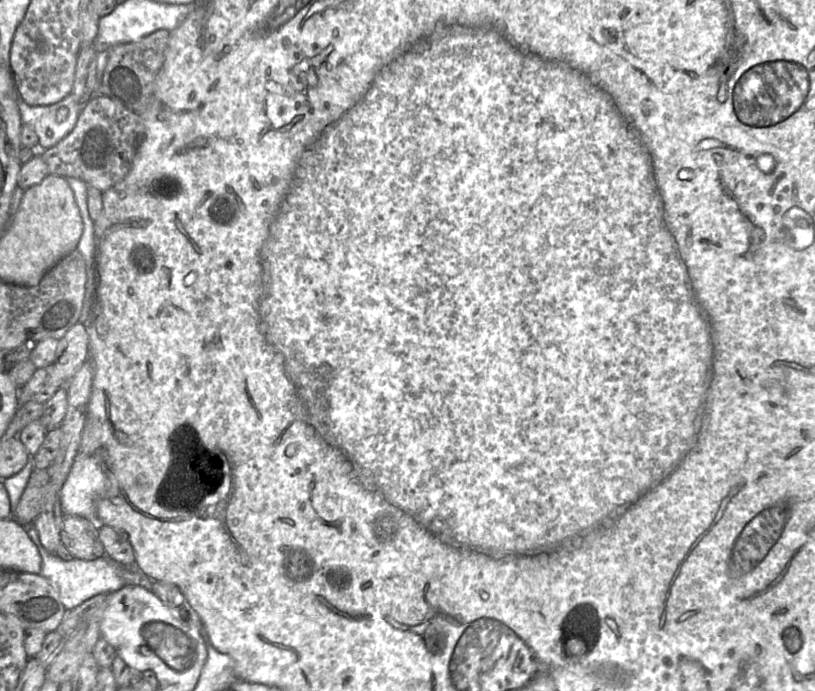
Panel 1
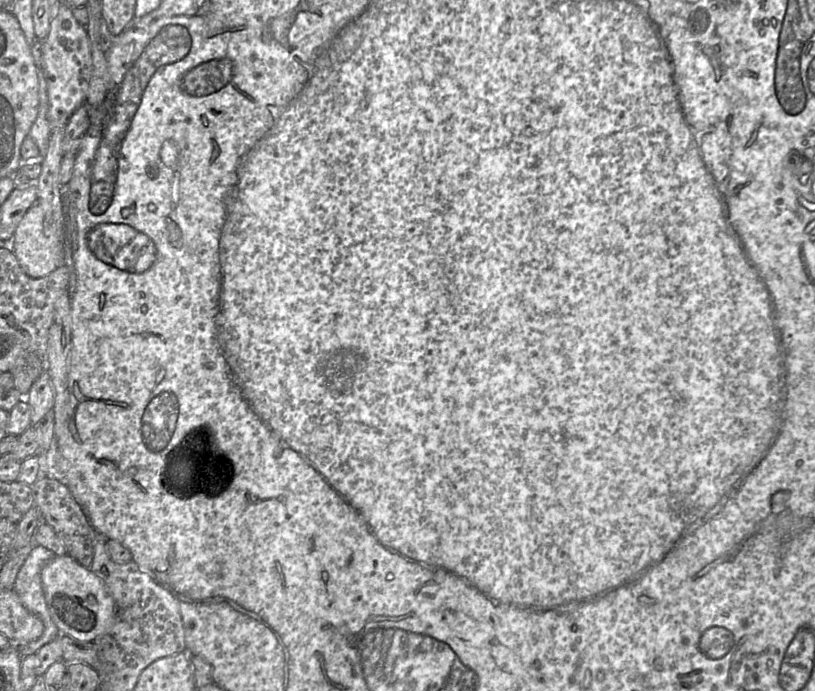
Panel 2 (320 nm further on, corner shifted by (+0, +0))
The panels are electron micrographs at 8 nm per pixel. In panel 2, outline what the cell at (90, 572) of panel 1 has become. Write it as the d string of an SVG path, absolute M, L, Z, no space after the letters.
M34 546L16 577L14 591L23 606L37 616L44 625L44 632L38 639L25 644L16 644L22 658L35 654L42 646L61 634L48 611L41 580L42 568L55 556L43 546Z

